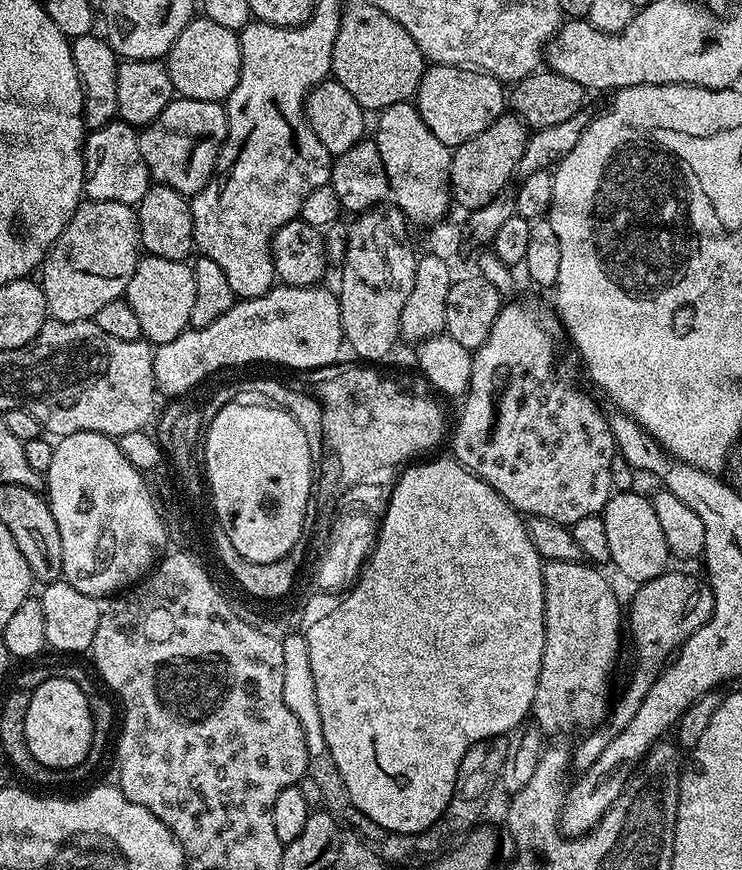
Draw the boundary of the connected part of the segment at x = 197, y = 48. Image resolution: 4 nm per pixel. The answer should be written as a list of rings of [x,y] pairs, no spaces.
[[[193,18],[186,30],[174,38],[174,46],[166,57],[166,67],[172,87],[180,96],[195,100],[227,101],[234,86],[238,86],[242,70],[240,37],[226,26],[218,26],[218,22]]]

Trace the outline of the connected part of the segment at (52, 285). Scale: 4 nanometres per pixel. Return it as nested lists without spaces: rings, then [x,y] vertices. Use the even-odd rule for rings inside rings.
[[[81,199],[42,265],[49,317],[62,322],[95,318],[102,306],[127,293],[141,255],[140,227],[133,205]]]

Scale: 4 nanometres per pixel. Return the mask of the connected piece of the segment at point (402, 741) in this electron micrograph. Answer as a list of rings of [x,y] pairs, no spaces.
[[[455,458],[415,464],[401,471],[388,508],[379,521],[371,555],[359,579],[347,589],[348,597],[337,608],[325,611],[317,620],[311,621],[306,631],[310,674],[314,676],[324,747],[334,762],[335,772],[342,774],[347,803],[366,814],[370,822],[378,822],[378,826],[398,834],[425,832],[447,813],[462,754],[466,754],[474,742],[511,733],[512,729],[529,719],[544,649],[544,564],[538,550],[534,550],[534,542],[530,542],[525,517],[510,507],[498,490],[491,488],[482,477],[469,472]]]

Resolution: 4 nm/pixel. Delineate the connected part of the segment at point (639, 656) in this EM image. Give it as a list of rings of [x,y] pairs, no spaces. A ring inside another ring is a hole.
[[[665,570],[658,578],[647,580],[639,585],[630,604],[630,614],[626,620],[630,622],[630,632],[634,640],[636,662],[630,682],[623,688],[620,700],[611,705],[609,713],[601,724],[595,725],[578,744],[578,748],[570,756],[570,764],[579,773],[584,773],[593,762],[602,756],[602,752],[610,746],[610,742],[626,730],[641,702],[649,693],[650,687],[660,677],[668,659],[679,649],[680,645],[709,620],[713,613],[713,592],[703,577],[696,577],[684,572]]]

